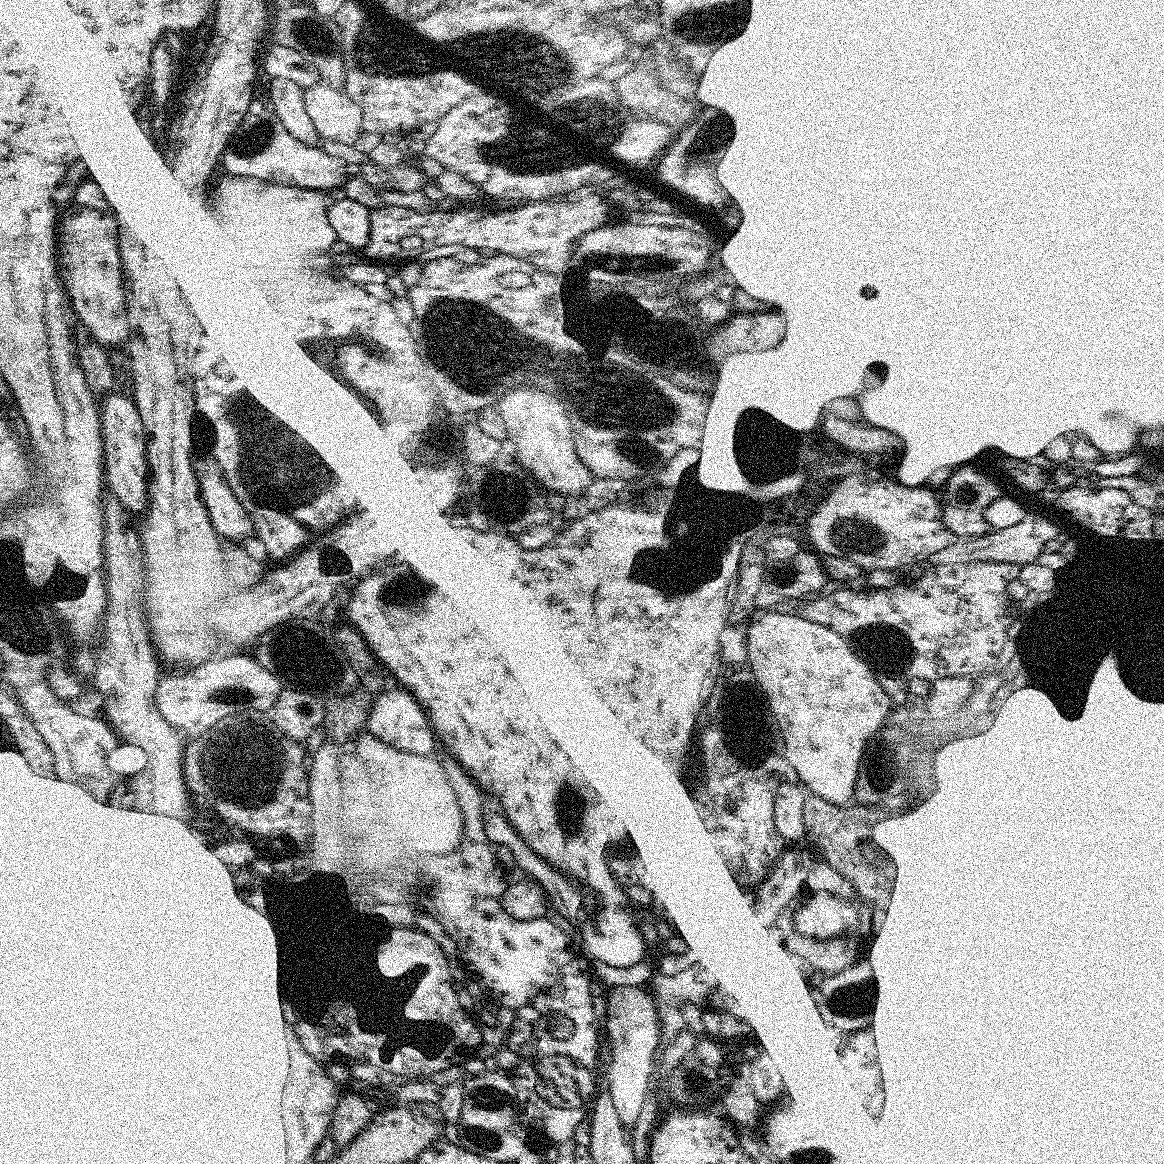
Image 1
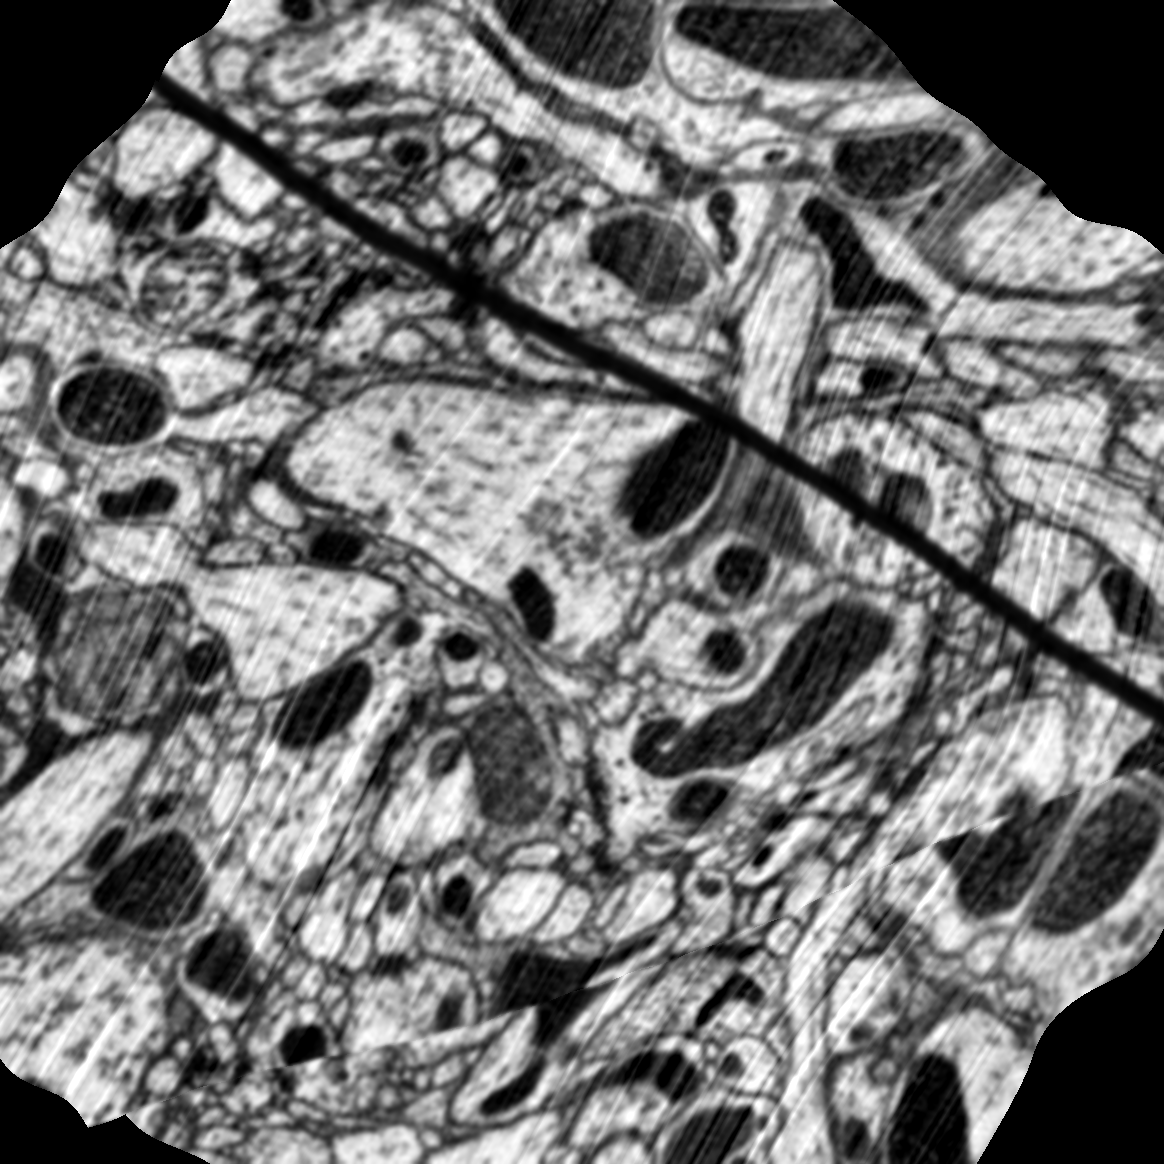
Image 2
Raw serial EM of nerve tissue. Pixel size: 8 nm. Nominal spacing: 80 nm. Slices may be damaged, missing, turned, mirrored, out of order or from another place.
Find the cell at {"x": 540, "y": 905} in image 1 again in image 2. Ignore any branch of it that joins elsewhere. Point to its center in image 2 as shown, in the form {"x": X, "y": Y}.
{"x": 403, "y": 346}

